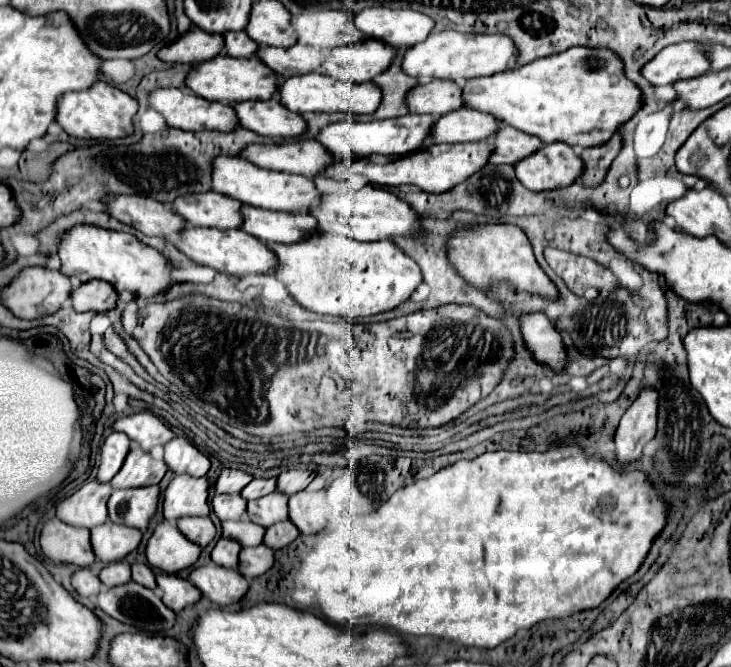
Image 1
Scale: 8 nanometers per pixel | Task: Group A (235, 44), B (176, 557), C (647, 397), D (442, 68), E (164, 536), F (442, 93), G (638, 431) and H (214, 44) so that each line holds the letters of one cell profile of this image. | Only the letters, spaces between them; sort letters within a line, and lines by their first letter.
A
B E
C G
D
F
H

